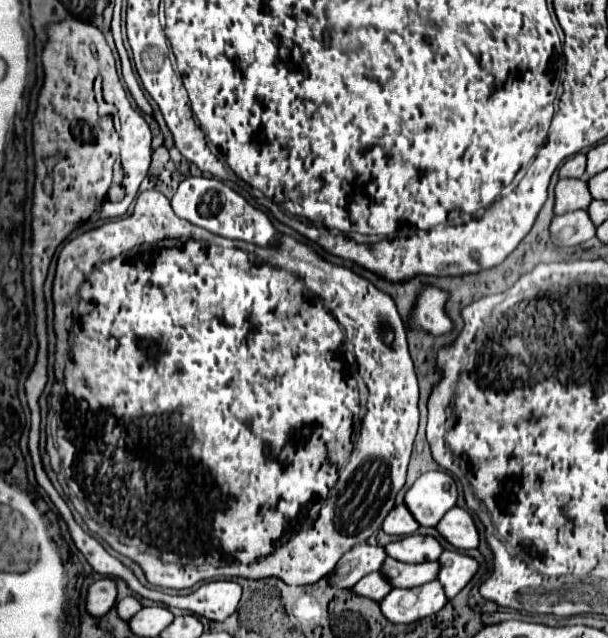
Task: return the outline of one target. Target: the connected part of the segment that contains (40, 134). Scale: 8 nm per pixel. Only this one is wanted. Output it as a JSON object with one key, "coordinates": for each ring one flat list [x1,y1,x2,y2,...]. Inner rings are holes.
{"coordinates":[[64,18,62,22,48,24,46,26,46,44,42,50,42,68,44,68,44,84,38,94,38,110,32,118,32,144,34,144,34,196,32,196,32,246,30,246,30,276,32,276,32,290,36,290,36,302,34,302,34,314,36,314,36,336,38,336,38,354,32,372,28,374,24,382,26,400,32,414,32,426,28,434,28,450,32,456,32,466,36,474,36,482,46,490,54,506,58,508,60,516,64,518,70,538,76,544,76,548,82,552,86,562,92,566,96,574,108,576,108,578,120,578,128,584,128,588,152,602,162,602,166,606,174,606,180,610,190,610,198,616,204,616,214,622,226,620,230,614,236,612,242,588,234,580,216,580,216,582,196,582,194,586,186,590,175,590,176,595,154,592,152,588,144,588,136,576,114,556,110,556,102,544,86,534,72,518,70,508,60,498,60,494,54,490,52,482,48,480,40,454,38,454,38,436,40,436,40,410,38,410,38,398,46,384,46,314,44,314,44,300,42,300,42,284,46,280,46,272,50,266,50,260,58,248,58,244,76,228,74,222,88,220,94,212,98,212,98,218,118,218,126,214,130,202,136,198,138,186,144,180,148,166,150,166,150,140,152,132,138,114,122,88,122,82,118,78,114,56,110,46,106,44,104,34,82,20,76,18],[102,76,102,98,108,106,108,110,100,112,100,104,94,98,94,80],[122,156,124,166,124,186,126,196,118,202,108,200,108,190,112,186,112,170,114,162]]}

